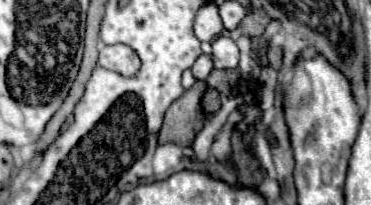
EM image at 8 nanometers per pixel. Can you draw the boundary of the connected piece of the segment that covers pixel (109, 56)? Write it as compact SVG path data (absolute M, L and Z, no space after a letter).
M126 45L102 47L98 63L124 77L134 77L134 73L138 73L138 69L140 69L140 59L138 59L136 51Z

